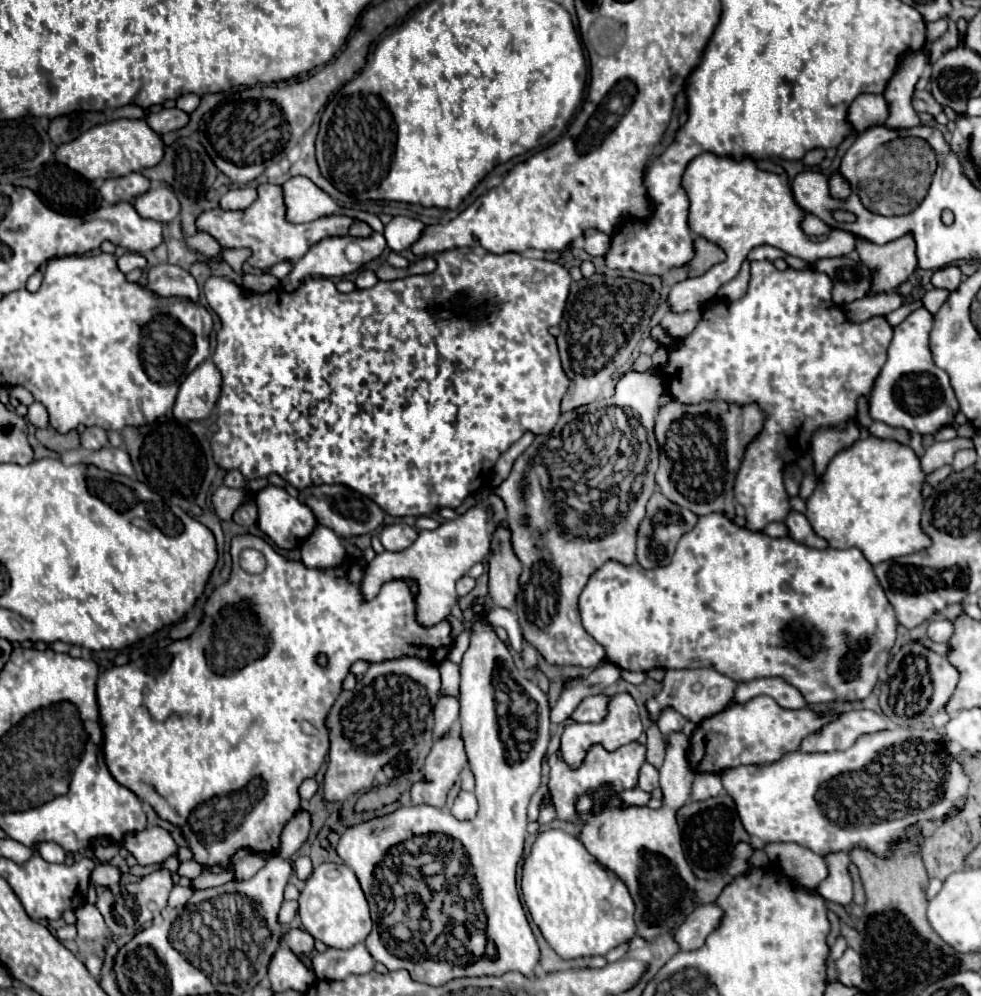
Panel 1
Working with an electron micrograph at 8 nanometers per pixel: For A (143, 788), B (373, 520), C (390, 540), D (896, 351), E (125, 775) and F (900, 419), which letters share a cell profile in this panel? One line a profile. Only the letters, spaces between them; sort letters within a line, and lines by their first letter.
A E
B
C
D F

